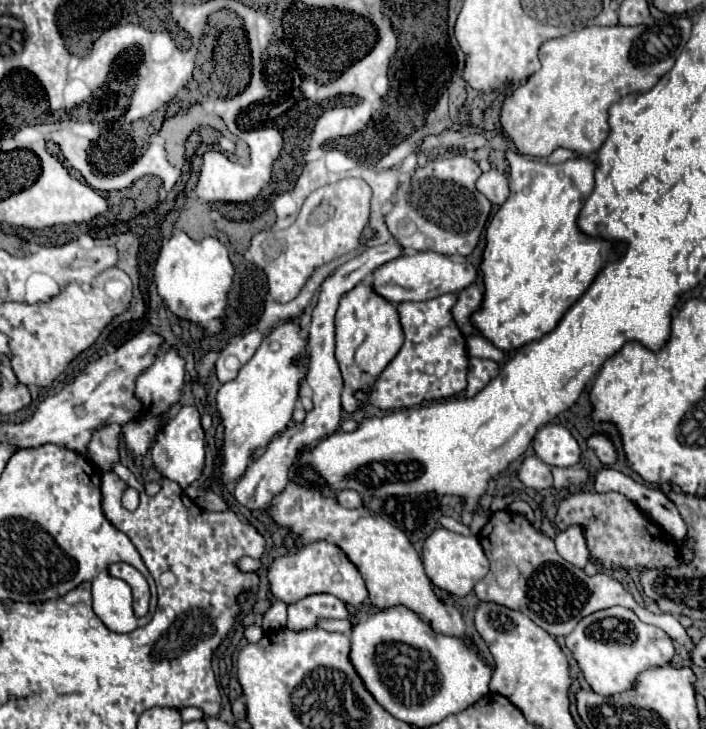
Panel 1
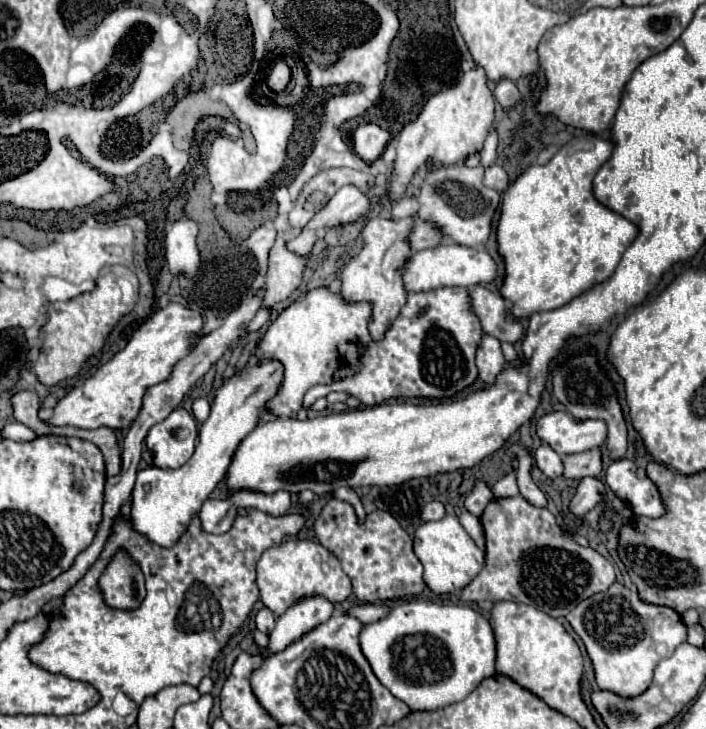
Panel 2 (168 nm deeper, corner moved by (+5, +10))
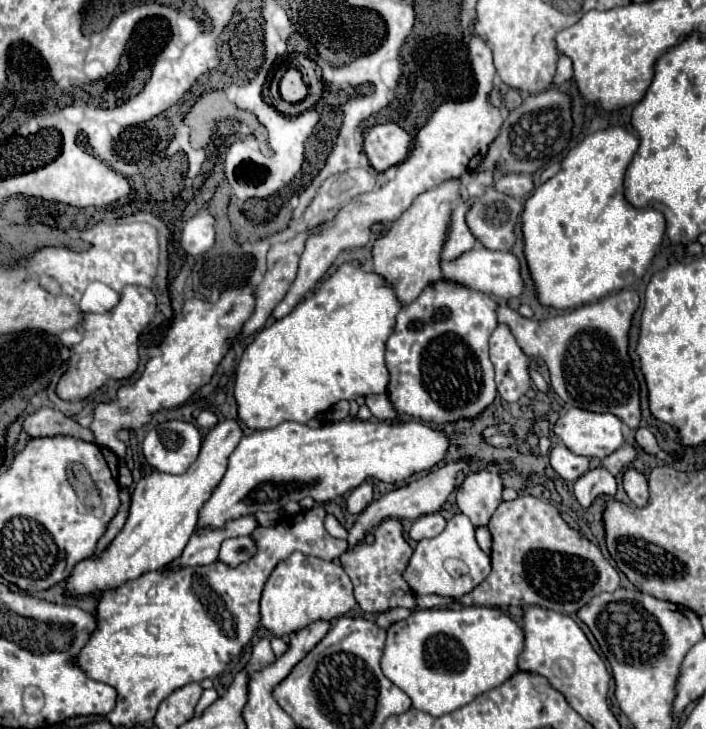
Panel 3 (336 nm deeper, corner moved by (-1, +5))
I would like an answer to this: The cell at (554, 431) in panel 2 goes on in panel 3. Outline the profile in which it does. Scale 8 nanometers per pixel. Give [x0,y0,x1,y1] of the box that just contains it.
[552,407,624,459]

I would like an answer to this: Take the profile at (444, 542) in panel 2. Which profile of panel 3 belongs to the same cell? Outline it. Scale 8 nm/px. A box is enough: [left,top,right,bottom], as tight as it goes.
[404,513,490,597]

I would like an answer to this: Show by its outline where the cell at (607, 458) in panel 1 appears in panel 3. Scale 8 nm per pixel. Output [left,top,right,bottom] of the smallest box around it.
[496,289,640,429]

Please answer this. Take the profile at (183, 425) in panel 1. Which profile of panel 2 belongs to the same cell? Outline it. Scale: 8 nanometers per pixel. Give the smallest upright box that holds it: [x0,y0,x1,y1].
[146,408,196,466]

